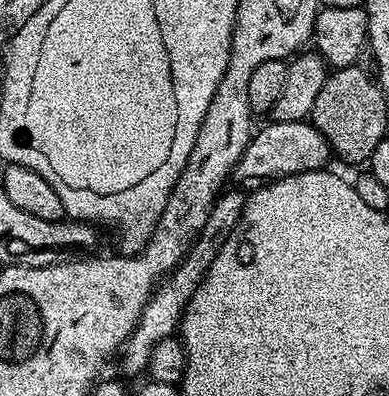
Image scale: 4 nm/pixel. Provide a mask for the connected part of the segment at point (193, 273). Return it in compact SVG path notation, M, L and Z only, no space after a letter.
M225 189L216 203L208 213L206 224L203 225L202 232L193 244L190 252L180 262L163 282L153 291L153 295L148 299L146 308L143 309L142 316L139 317L139 324L134 332L128 337L119 355L118 370L121 377L134 378L148 370L149 360L152 359L153 348L162 340L173 337L179 329L181 319L184 317L185 308L193 298L194 292L205 278L210 264L214 262L214 257L221 251L222 244L233 234L234 228L240 223L244 214L247 195L245 191Z

